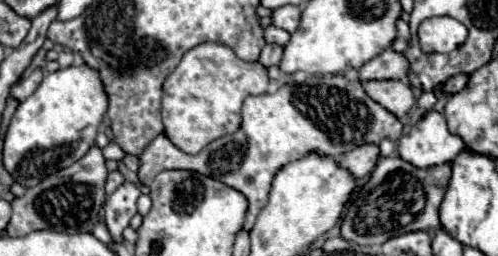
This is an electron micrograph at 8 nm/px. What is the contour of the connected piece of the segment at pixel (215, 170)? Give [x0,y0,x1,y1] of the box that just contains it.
[137,75,403,231]

